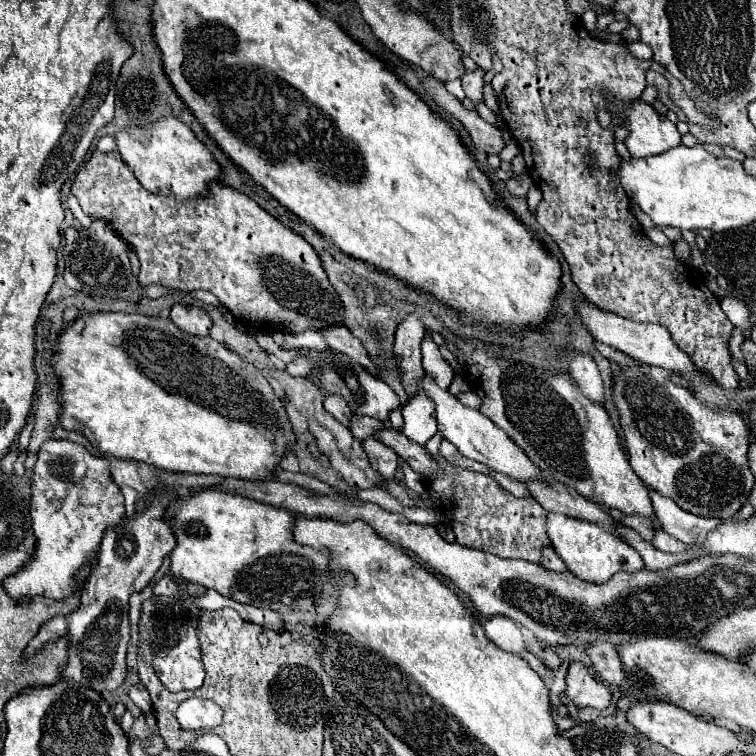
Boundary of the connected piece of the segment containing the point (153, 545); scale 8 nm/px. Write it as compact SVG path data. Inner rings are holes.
M158 498L140 514L134 514L134 520L124 520L120 526L104 534L102 546L98 552L98 562L92 566L92 572L80 592L80 606L66 614L48 620L40 632L30 640L26 648L26 658L32 658L44 644L68 638L68 660L60 668L60 678L88 686L96 692L114 692L126 680L126 648L130 640L130 620L128 620L128 600L132 594L142 592L156 570L162 566L166 554L176 546L172 528L164 518L164 510L170 504L170 498Z

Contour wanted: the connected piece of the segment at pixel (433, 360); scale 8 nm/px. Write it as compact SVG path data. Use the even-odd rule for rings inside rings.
M428 334L424 336L424 342L422 342L422 366L424 366L424 372L428 372L440 388L448 390L454 372L450 364L444 360L444 356L440 354L438 344Z

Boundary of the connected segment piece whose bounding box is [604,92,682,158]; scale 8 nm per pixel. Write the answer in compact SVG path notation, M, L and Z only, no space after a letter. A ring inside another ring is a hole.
M606 92L604 94L606 102L610 104L610 112L622 120L622 128L628 130L628 136L624 140L624 144L628 146L630 154L636 156L636 158L646 158L646 156L652 156L652 154L662 154L664 150L670 150L670 148L676 148L680 144L680 132L676 130L676 126L664 116L664 114L658 114L654 110L652 104L646 104L642 98L638 100L632 100L632 102L626 102L626 104L614 104L614 98Z

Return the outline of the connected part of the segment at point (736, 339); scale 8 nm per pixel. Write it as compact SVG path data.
M732 330L732 340L730 340L730 354L734 360L738 360L740 364L744 364L744 356L742 356L742 344L744 344L744 338L740 334L740 330Z

